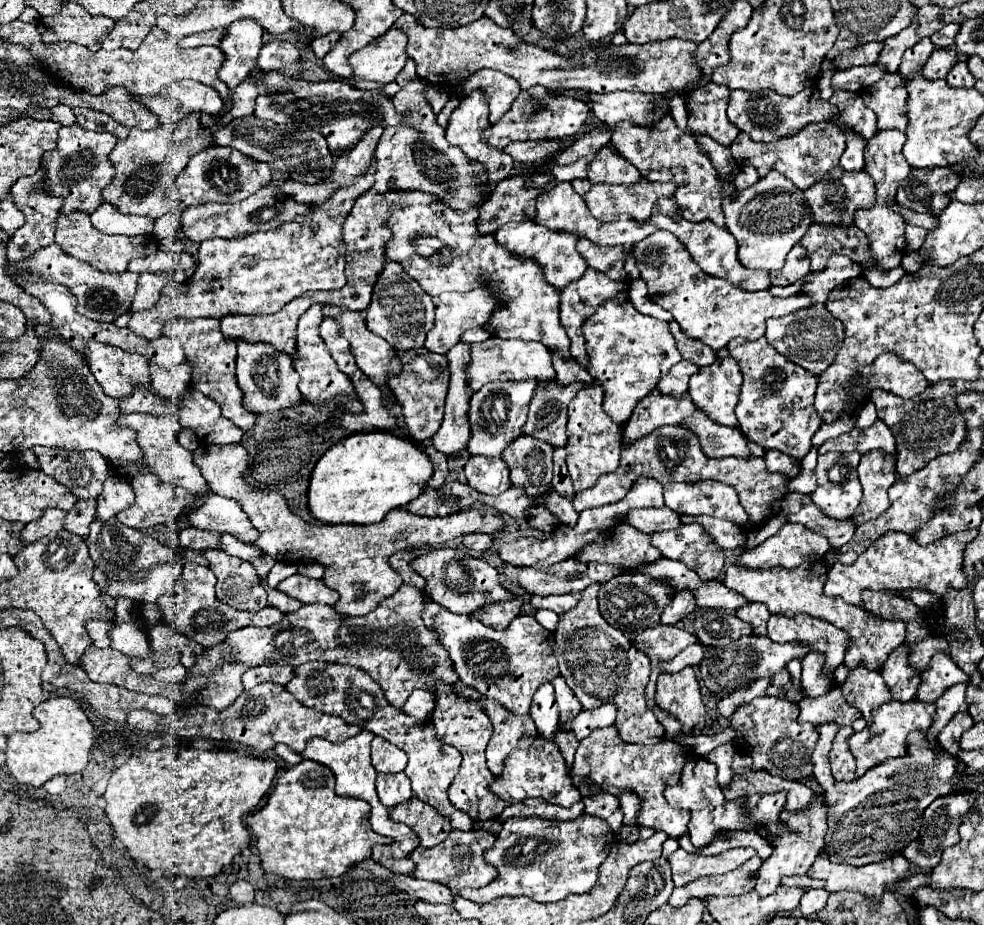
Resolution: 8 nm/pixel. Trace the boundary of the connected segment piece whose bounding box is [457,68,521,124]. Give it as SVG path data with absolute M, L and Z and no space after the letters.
M487 68L479 70L465 84L461 84L457 88L457 96L463 98L463 96L467 96L469 90L475 90L475 88L485 90L485 96L489 100L491 124L495 124L511 108L511 104L515 102L515 98L521 92L517 82L513 82L513 78L509 78L507 74L501 74L497 70L487 70Z

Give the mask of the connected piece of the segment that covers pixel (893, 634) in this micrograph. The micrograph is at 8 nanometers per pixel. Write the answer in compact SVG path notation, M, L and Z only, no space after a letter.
M813 562L805 566L797 566L793 570L775 566L773 570L753 570L747 566L733 564L725 572L723 584L731 588L733 592L745 596L749 602L763 602L767 604L771 614L781 614L781 616L795 616L795 614L809 614L813 618L825 620L849 634L849 648L845 652L843 664L849 670L855 670L857 666L869 668L869 670L879 670L889 654L905 642L905 624L903 622L889 622L889 620L879 620L873 618L871 614L865 614L861 606L853 606L843 602L843 598L829 598L823 594L825 586L825 576L827 568L823 562Z

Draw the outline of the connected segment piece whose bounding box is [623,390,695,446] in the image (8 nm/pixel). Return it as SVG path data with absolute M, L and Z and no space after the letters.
M647 394L633 410L629 422L624 426L624 443L628 446L634 441L651 434L657 426L679 424L681 418L693 414L695 404L685 394L685 398L665 398L663 394Z

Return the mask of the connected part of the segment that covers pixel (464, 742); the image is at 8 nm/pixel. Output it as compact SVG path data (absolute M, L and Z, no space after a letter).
M437 682L437 692L435 692L437 700L433 710L433 726L437 730L437 738L449 746L455 746L463 756L461 768L449 786L449 800L457 810L469 814L471 820L499 818L509 804L501 802L501 798L497 798L491 790L487 790L489 782L493 782L495 778L485 766L485 746L491 738L493 726L487 714L481 712L481 706L477 706L477 702L457 702L457 698L449 694L449 690L453 690L453 686L445 686L443 682Z

